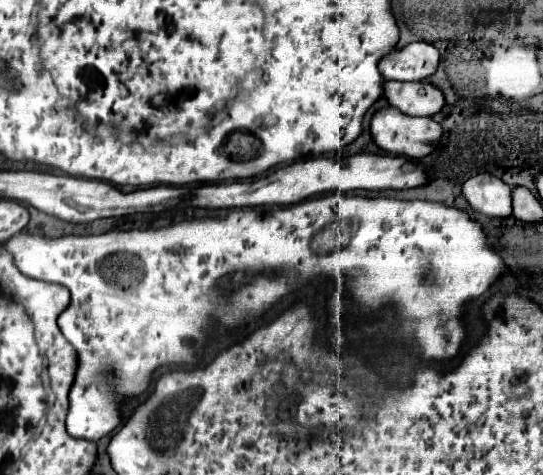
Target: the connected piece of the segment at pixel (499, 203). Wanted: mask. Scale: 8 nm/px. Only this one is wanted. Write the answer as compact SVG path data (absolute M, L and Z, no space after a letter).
M479 173L463 183L463 197L473 211L479 211L489 217L509 217L511 201L509 201L509 185L501 179Z

